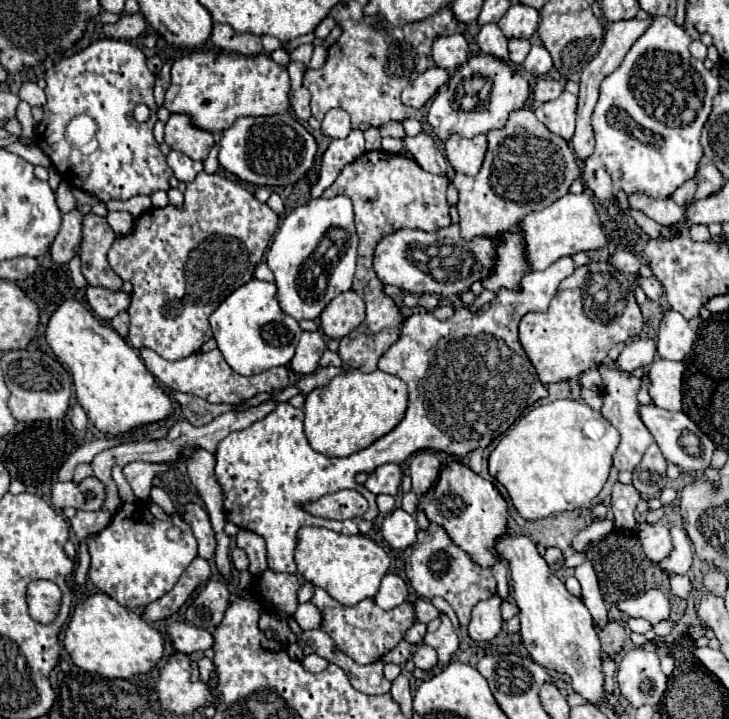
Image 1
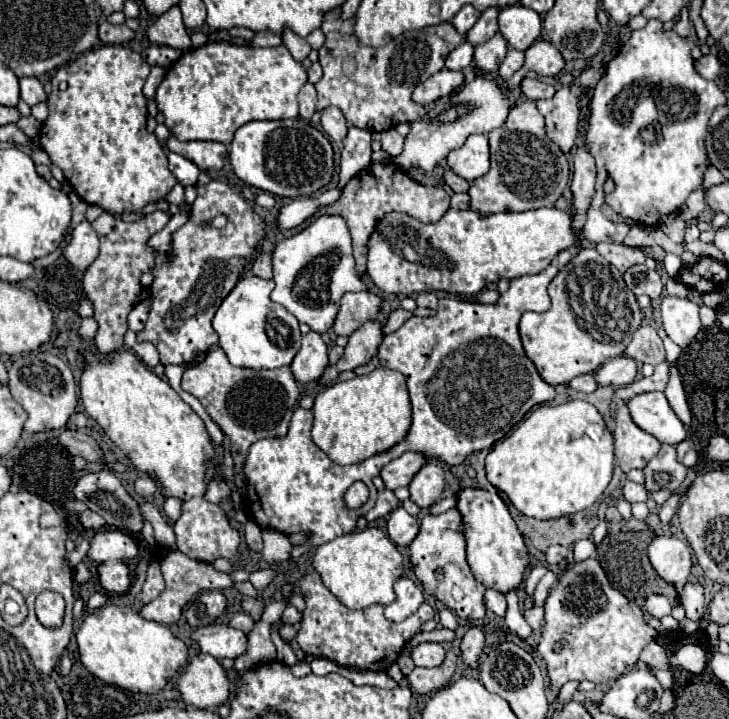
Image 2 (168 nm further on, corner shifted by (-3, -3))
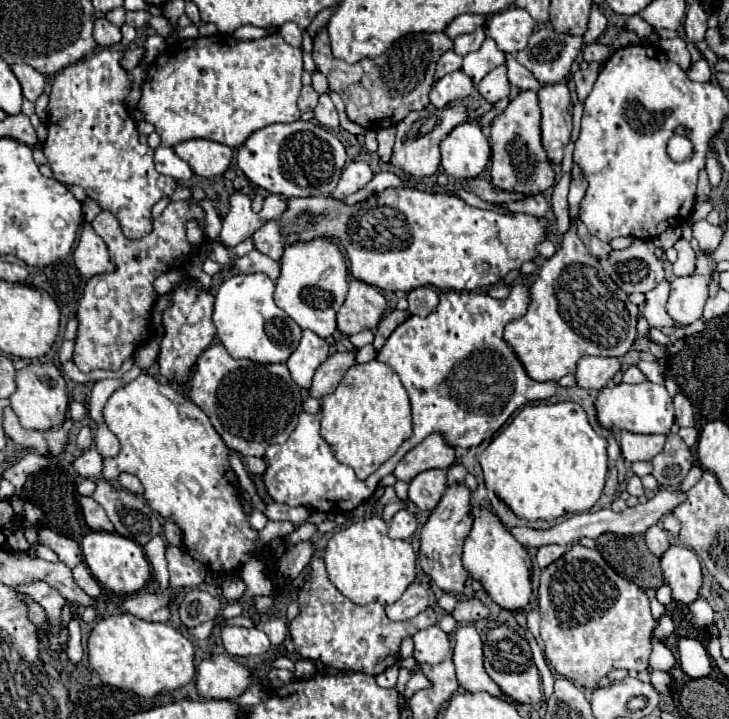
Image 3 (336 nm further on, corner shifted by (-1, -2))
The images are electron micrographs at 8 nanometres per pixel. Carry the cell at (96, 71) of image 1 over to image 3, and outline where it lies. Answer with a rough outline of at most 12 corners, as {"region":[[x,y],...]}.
{"region":[[120,50],[64,68],[44,154],[126,238],[178,188],[124,98]]}

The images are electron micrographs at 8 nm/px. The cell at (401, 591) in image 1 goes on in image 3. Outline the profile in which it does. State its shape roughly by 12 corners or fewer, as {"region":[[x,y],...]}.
{"region":[[418,582],[386,606],[390,620],[408,620],[430,604]]}

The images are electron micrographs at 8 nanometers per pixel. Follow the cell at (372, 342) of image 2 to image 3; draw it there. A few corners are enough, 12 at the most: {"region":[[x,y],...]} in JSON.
{"region":[[334,352],[314,372],[310,396],[332,394],[346,370],[354,352]]}

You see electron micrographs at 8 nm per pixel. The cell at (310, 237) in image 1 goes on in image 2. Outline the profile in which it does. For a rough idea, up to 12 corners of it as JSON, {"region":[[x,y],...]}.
{"region":[[342,215],[274,247],[280,303],[316,333],[364,289]]}

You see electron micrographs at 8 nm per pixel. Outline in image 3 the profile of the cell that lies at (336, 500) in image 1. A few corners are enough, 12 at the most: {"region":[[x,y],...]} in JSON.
{"region":[[378,360],[322,398],[320,434],[368,478],[412,434],[410,398]]}

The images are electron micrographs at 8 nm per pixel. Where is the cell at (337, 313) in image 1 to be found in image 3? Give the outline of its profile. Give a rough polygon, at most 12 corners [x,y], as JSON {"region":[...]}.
{"region":[[350,280],[338,310],[344,336],[374,330],[386,298],[358,280]]}

